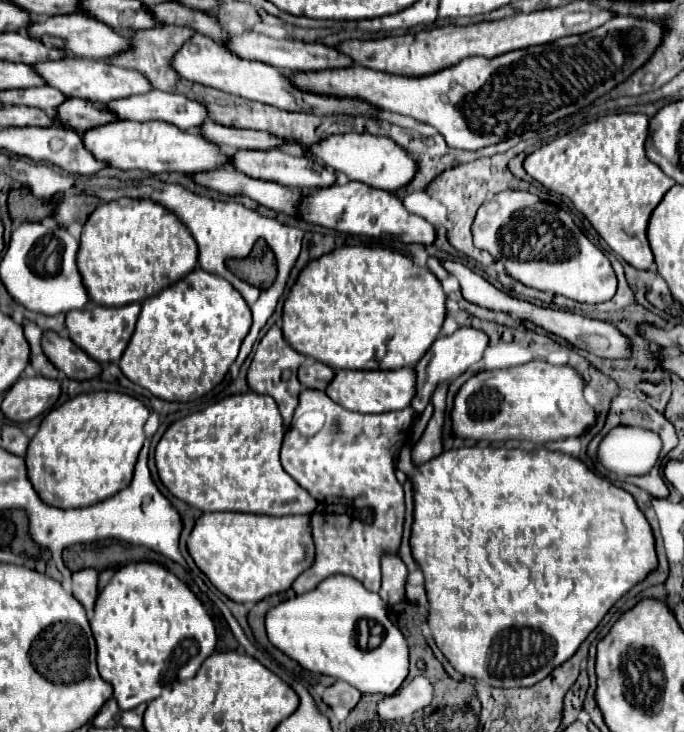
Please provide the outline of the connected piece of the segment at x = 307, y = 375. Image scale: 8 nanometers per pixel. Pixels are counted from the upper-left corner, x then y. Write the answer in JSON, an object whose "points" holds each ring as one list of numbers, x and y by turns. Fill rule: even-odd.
{"points":[[307,362,297,370,297,378,305,388,315,388,315,390,325,390,327,384,333,380,335,372,321,362]]}

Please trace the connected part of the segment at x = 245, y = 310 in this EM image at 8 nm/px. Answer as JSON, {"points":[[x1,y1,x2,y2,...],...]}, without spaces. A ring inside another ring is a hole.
{"points":[[195,268,183,280,171,284,171,288,165,288,163,292,147,298,141,304,137,328,119,360,119,368,131,382,147,388,157,398,169,402,189,402,207,394,225,378,229,366,239,354,239,346,249,328,251,310,243,296,225,278]]}

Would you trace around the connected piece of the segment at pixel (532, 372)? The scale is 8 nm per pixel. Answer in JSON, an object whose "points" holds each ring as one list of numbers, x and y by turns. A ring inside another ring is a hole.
{"points":[[533,360,515,368,485,370,469,378,453,400,451,432,463,440,505,442,529,440,545,444,567,436,579,436,595,424,595,412,583,398,583,380,569,366,553,366]]}

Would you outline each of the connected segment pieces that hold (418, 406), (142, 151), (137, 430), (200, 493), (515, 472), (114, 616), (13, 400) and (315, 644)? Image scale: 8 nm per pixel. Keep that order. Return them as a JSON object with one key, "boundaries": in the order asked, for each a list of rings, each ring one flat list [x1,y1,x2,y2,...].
{"boundaries":[[[459,328,455,334,451,336,443,336,443,338,437,338,433,344,431,344,431,360,427,364,427,380,423,384,423,388,417,390,415,398,411,400,411,406,417,410,417,412,423,412,425,406,429,404,431,400,431,392,437,388,437,384,441,382,449,382,457,376,461,376,471,364,479,362,483,358,483,352,487,348,487,342,489,338,481,332,481,330,475,330,475,328]],[[117,120,113,124,95,126,83,134,83,144,97,160,103,160,107,166,119,170,137,168,153,174,159,172,189,174,191,170,179,170,179,168,201,168,199,172,205,172,227,164,227,154,223,154,215,144,207,142,201,134,183,132,173,124,163,124,163,122,137,124,133,120]],[[91,392,79,394,59,406,55,406,49,414,45,414,37,434,31,438,25,464,29,480,39,494,39,498,47,506,55,508,83,508,95,502,107,500,119,490,127,488,133,478,133,468,137,462,137,454,143,448,145,432,143,426,149,418,147,408,137,398,131,398,121,392]],[[235,394,173,422,155,448,155,466,165,488,201,512,309,514,317,502,291,480,279,462,283,434,283,420,271,396]],[[471,446,471,448,457,448,457,450,447,450,443,454,439,454,437,458,431,458,429,462,425,464,413,464,413,460,409,460,409,448,403,448,399,452,399,458,397,458,397,468,401,472,407,474,407,478,411,480,413,484,413,500,415,500,415,512,413,512,413,526,411,526,411,552,413,552,413,558,419,562,421,570,423,570,423,576,425,576,425,588,427,588,427,600,429,600,429,616,427,616,427,624,431,628,431,636,437,644,437,648,443,652,443,656,451,662,451,666,463,674,465,678,473,678,477,684,487,684,487,686,493,686,493,688,521,688,521,686,533,686,537,684,539,680,543,680,545,676,549,676,549,672,557,666,563,664,563,660,569,660,575,650,579,648,579,644,595,630,595,626,601,622,601,618,607,614,607,610,627,592,631,590,637,582,641,582,651,570,657,568,657,554,655,554,655,540,653,540,653,532,651,532,651,526,649,522,645,520,643,512,637,508,633,496,629,492,625,492,623,488,617,488,613,486,611,482,605,478,599,478,595,476,579,458,573,458,569,454,561,454,561,452,551,452,551,450,545,450,545,448,535,448,535,450,519,450,519,448,487,448,487,446]],[[129,562,113,574,111,582,99,592,99,600,95,600,91,630,97,642,99,674,113,686,121,710,131,710,141,702,155,700,161,688,175,680,193,678,217,644,215,624,197,596,177,576,153,562]],[[28,364,26,376,17,380,1,402,1,412,11,422,29,422,35,416,51,410,61,394,61,386,57,380,47,380,39,376]],[[329,576,327,580,323,580,323,584,319,584,319,588,281,602,267,612,265,628,269,642,277,650,299,662,305,670,343,680,355,686,361,694,389,696,397,692,409,672,407,642,401,630,387,618,387,605,379,598,379,594,367,592,367,588,363,588,363,584,359,584,359,580,355,580,353,576]]]}

